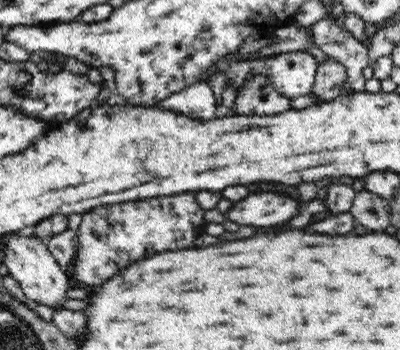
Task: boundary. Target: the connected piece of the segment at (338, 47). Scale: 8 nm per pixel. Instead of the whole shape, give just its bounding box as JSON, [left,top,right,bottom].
[310,19,371,92]

